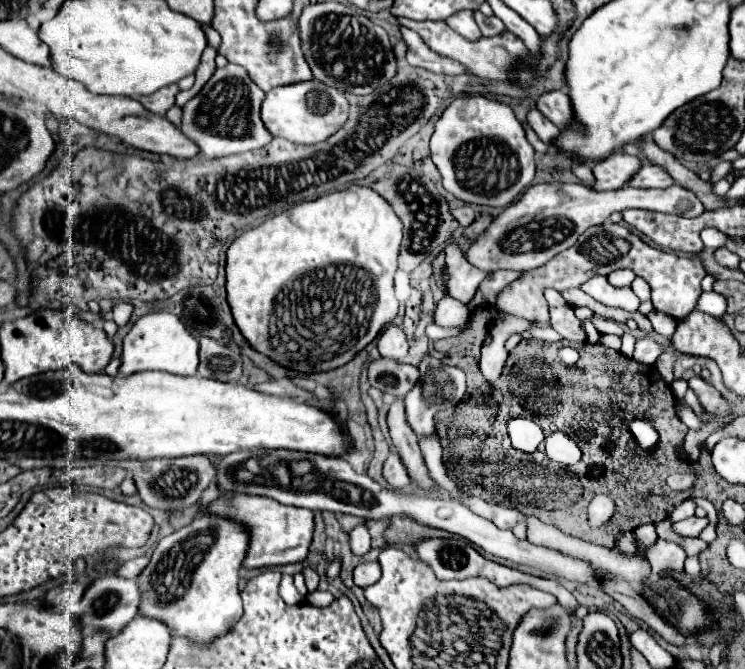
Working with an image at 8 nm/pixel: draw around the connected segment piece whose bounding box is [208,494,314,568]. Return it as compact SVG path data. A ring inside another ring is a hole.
M236 498L236 502L230 506L224 506L224 502L214 500L214 504L208 508L212 514L224 514L228 518L236 518L238 522L244 522L248 530L252 532L248 554L244 560L244 568L266 568L266 566L280 566L280 564L294 564L304 562L312 544L312 532L314 532L314 514L312 510L294 508L294 506L280 506L280 502L272 502L272 498Z

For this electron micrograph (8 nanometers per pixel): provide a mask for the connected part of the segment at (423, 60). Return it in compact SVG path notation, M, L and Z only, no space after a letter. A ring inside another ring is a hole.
M400 28L400 30L402 30L402 40L408 44L406 60L410 66L424 68L434 74L452 74L452 76L468 74L468 70L460 62L444 58L444 56L436 54L434 50L430 50L416 32L412 32L408 28Z

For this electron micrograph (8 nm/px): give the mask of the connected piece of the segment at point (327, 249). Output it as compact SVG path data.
M354 184L348 190L332 192L318 200L292 206L286 212L260 224L258 228L246 230L242 236L238 236L230 244L230 248L226 252L226 256L228 256L228 260L226 260L226 294L228 296L226 298L228 298L230 310L232 310L232 318L238 326L238 330L242 332L242 336L248 340L248 344L256 352L268 356L278 366L284 366L298 374L314 374L314 372L328 372L328 370L340 368L340 366L348 364L360 350L364 350L378 336L378 332L386 324L390 324L398 314L398 300L394 296L394 272L396 272L396 258L398 258L400 242L402 242L400 218L396 218L396 214L392 214L392 206L388 202L384 202L384 198L380 198L380 194L376 194L374 190L368 190L366 186Z

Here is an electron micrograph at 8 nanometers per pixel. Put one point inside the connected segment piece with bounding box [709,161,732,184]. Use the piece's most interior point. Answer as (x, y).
(719, 171)

